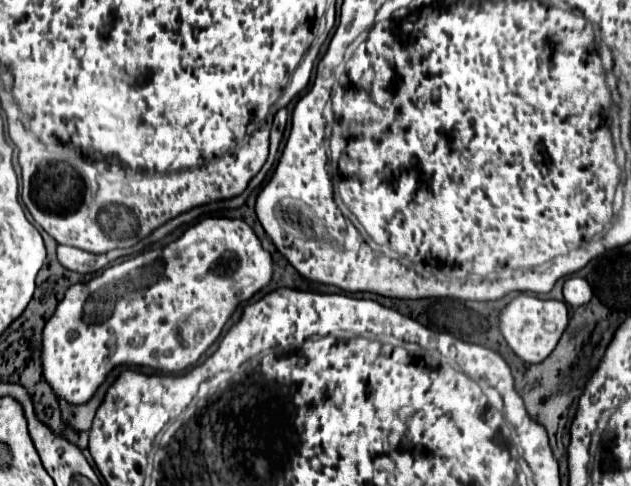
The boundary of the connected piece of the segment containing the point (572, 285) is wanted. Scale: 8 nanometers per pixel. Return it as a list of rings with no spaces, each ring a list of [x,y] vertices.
[[[571,276],[565,280],[565,286],[563,286],[563,296],[565,296],[565,302],[573,308],[577,306],[583,306],[591,300],[593,296],[593,290],[589,286],[589,282],[585,278],[579,278],[579,276]]]

